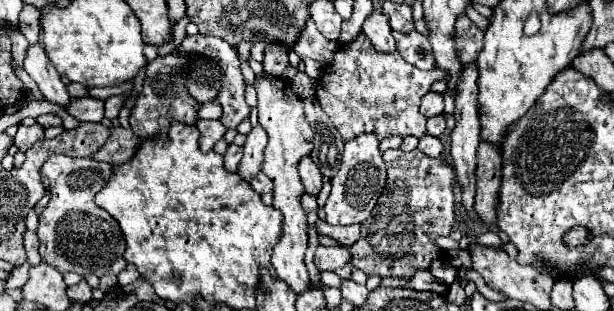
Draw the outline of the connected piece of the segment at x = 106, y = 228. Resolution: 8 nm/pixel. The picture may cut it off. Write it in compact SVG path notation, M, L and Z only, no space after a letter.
M56 154L44 162L42 174L50 180L50 202L44 208L38 226L42 260L58 272L76 272L80 276L88 276L88 264L92 264L96 276L122 272L126 268L122 230L118 222L94 202L94 196L114 174L112 164Z

